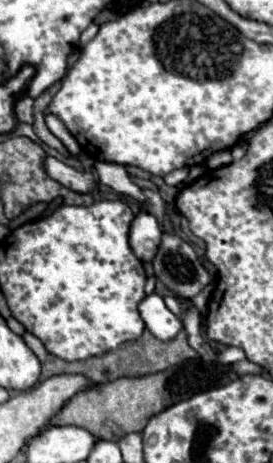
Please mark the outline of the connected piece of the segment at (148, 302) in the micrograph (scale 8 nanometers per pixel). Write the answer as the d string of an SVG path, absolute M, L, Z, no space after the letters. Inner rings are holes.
M149 294L139 302L139 314L145 322L145 326L159 338L159 340L171 340L177 336L177 332L183 328L181 320L165 306L163 298L159 294Z

